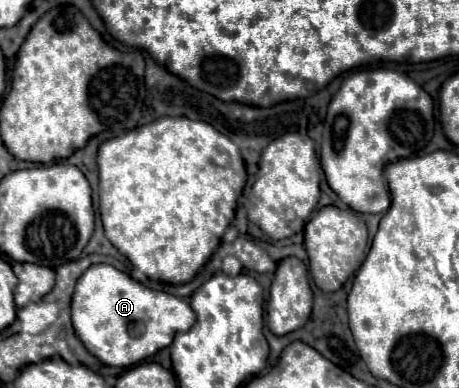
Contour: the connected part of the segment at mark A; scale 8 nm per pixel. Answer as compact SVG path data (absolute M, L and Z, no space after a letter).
M98 263L78 279L72 297L72 325L84 347L104 365L132 367L168 347L176 333L194 325L194 311L186 299L152 291L112 265Z

